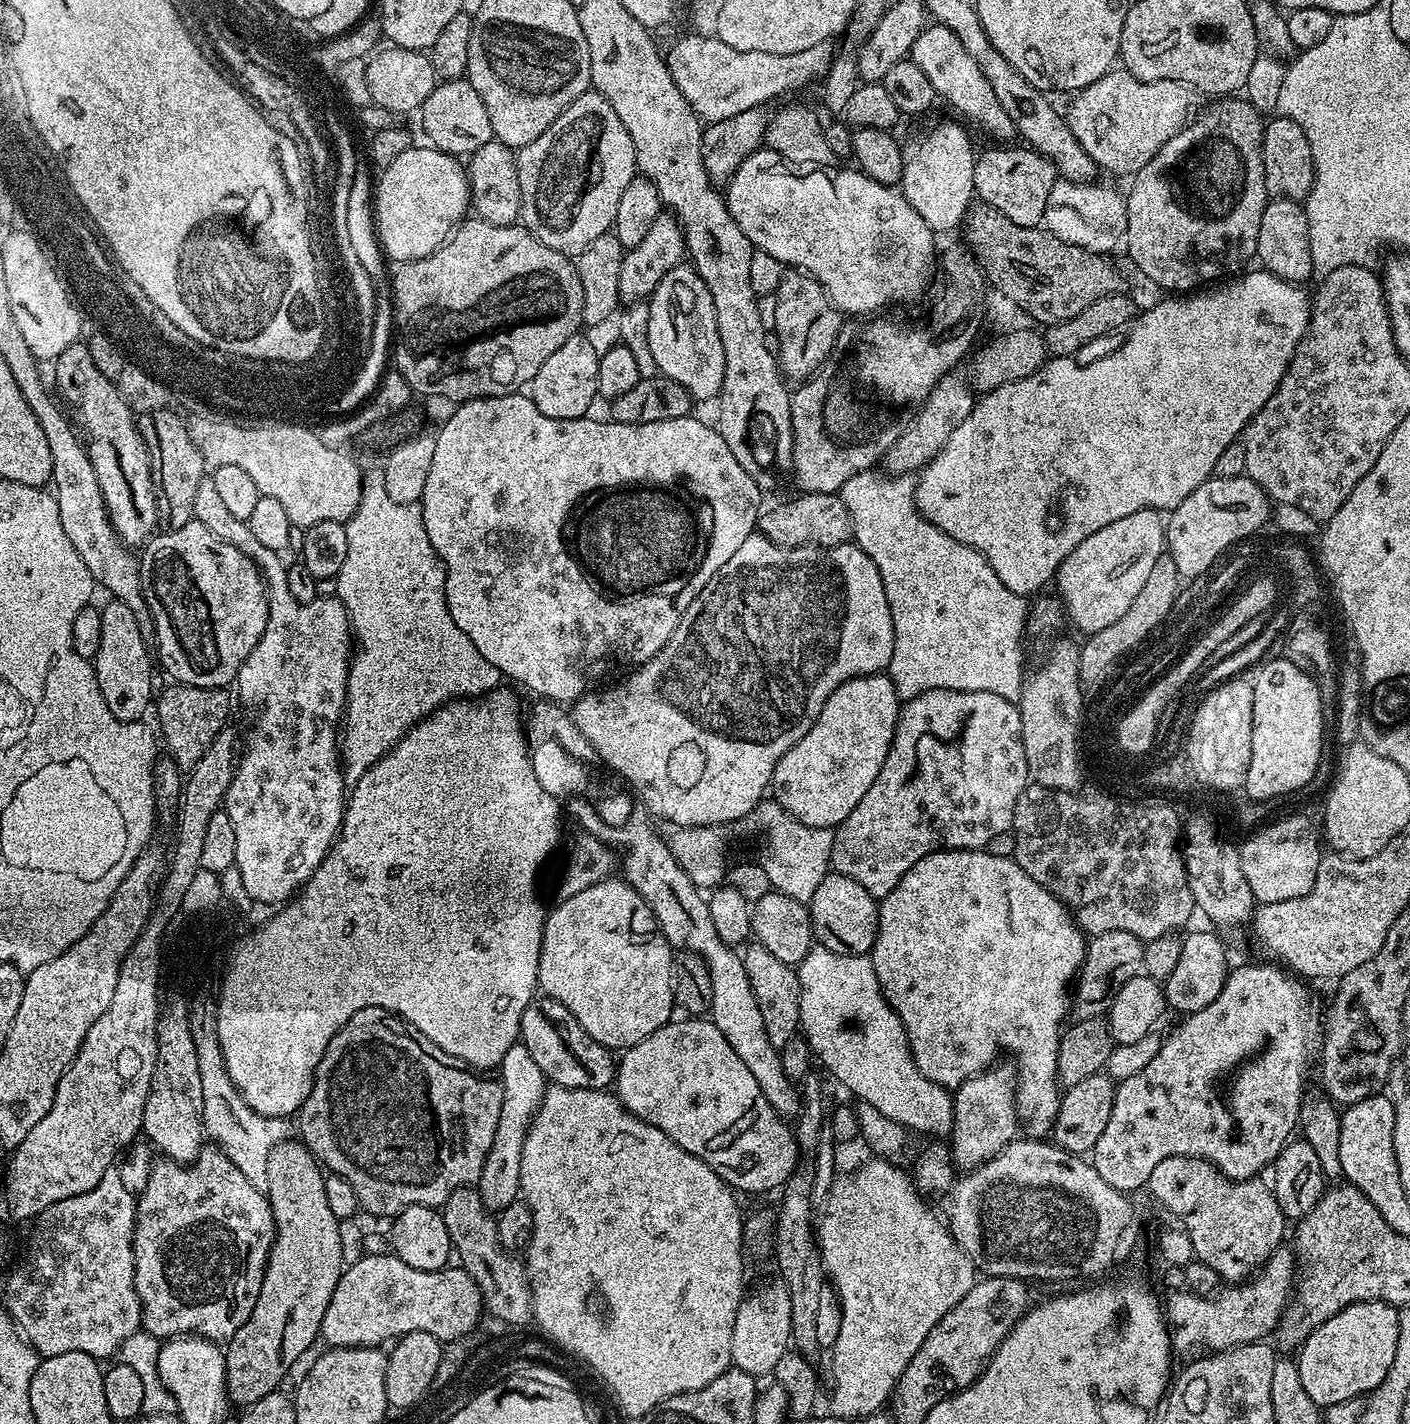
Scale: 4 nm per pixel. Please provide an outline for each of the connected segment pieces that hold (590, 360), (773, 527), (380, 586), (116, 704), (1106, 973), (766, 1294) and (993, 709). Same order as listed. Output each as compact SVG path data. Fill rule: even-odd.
M577 334L566 338L542 367L534 378L526 385L526 395L546 414L546 418L555 420L579 420L587 417L592 403L598 400L598 366L600 365L600 352L584 334Z
M806 492L796 494L789 504L761 511L758 532L783 548L833 548L852 540L852 519L846 502L837 493Z
M376 478L372 481L369 479L360 495L358 510L346 521L346 542L348 543L346 562L342 562L342 570L334 578L334 585L336 584L334 592L344 603L344 608L348 612L348 621L352 623L354 655L352 663L348 665L348 702L346 715L342 721L342 739L339 741L338 747L342 757L344 779L348 782L355 782L362 778L362 774L366 774L366 770L370 766L374 766L374 762L381 760L419 720L432 715L437 708L443 704L450 704L457 698L479 698L486 692L495 692L497 688L501 687L502 677L498 666L486 662L486 658L482 658L482 654L478 654L478 646L474 646L474 642L470 642L470 638L466 638L466 634L462 634L462 630L458 630L458 622L454 622L454 618L450 618L450 610L446 606L446 594L444 593L444 583L446 582L444 563L440 561L440 556L434 550L434 546L430 546L430 538L426 538L426 526L422 522L422 510L419 503L394 502L394 498L390 498L390 494L386 494L383 479Z
M109 599L107 603L108 605L100 608L102 646L98 646L98 654L94 661L98 686L114 718L140 720L147 708L149 711L154 700L154 688L152 692L154 660L150 655L150 644L142 638L142 630L138 630L138 621L134 619L134 610L130 610L130 606L114 599Z
M1106 930L1106 934L1098 934L1087 941L1084 962L1074 981L1074 1012L1077 1012L1075 1015L1079 1019L1103 1017L1114 1002L1118 990L1122 990L1130 978L1141 975L1145 945L1145 941L1139 940L1134 934L1126 934L1126 930Z
M783 1281L764 1282L752 1287L740 1300L735 1315L734 1335L731 1339L732 1364L757 1378L771 1375L782 1354L789 1351L792 1337L790 1294Z
M926 690L918 694L913 700L903 701L898 722L896 723L896 733L892 739L890 750L886 754L886 762L882 770L878 770L878 778L874 778L874 786L862 794L862 802L850 810L850 814L835 829L833 838L833 852L831 871L833 873L854 878L862 890L866 890L871 896L883 898L902 882L906 870L914 866L922 858L926 858L932 852L943 852L945 850L955 850L957 848L971 848L973 850L984 850L991 840L998 838L998 834L1012 832L1014 822L1014 810L1018 806L1018 798L1028 787L1030 777L1026 766L1026 750L1022 746L1022 722L1020 721L1019 707L1013 701L1002 698L998 694L989 692L963 692L962 690Z

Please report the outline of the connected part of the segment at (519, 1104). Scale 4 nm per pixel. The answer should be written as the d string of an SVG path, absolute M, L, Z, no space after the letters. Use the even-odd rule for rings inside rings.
M519 1042L506 1052L498 1069L498 1079L502 1086L502 1114L498 1114L498 1130L494 1132L494 1142L490 1142L490 1154L486 1154L486 1162L478 1181L480 1198L493 1214L503 1212L506 1206L513 1204L520 1196L522 1146L546 1091L542 1070L538 1070L530 1050Z

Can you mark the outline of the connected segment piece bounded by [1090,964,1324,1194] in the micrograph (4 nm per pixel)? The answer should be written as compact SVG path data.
M1244 964L1241 968L1233 967L1222 986L1222 994L1218 994L1218 998L1214 998L1210 1006L1187 1013L1181 1019L1184 1021L1169 1036L1163 1037L1158 1055L1143 1070L1138 1070L1134 1078L1119 1081L1114 1098L1114 1110L1110 1110L1110 1122L1106 1122L1102 1138L1098 1138L1090 1153L1092 1167L1098 1170L1098 1174L1102 1174L1102 1178L1106 1178L1106 1182L1110 1182L1110 1186L1125 1194L1132 1194L1135 1188L1143 1189L1154 1166L1158 1166L1162 1158L1171 1156L1197 1156L1211 1162L1221 1174L1229 1176L1232 1180L1250 1180L1259 1177L1260 1171L1264 1167L1265 1171L1275 1161L1276 1155L1284 1149L1285 1144L1293 1139L1300 1123L1300 1107L1306 1099L1304 1079L1308 1076L1308 1059L1311 1056L1313 1059L1314 1053L1324 1043L1324 1012L1322 1004L1320 1008L1319 998L1308 992L1309 985L1303 979L1289 974L1283 967L1276 967L1278 968L1271 968L1268 964Z

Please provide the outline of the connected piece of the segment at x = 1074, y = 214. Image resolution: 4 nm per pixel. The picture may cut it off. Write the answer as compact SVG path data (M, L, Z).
M1057 179L1050 198L1046 198L1043 227L1053 232L1062 242L1077 244L1097 254L1108 254L1111 248L1121 247L1128 230L1128 201L1123 191L1100 182L1075 184Z

